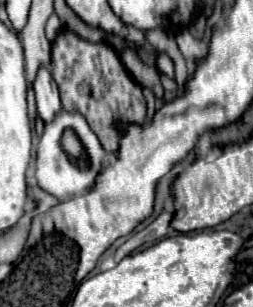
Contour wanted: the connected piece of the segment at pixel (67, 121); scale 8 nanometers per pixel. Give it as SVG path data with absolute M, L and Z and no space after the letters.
M60 109L54 121L44 123L34 159L34 179L42 191L54 195L58 201L66 201L90 189L96 175L102 171L102 157L104 149L88 127L86 119L82 119L82 115L70 115L68 111Z

